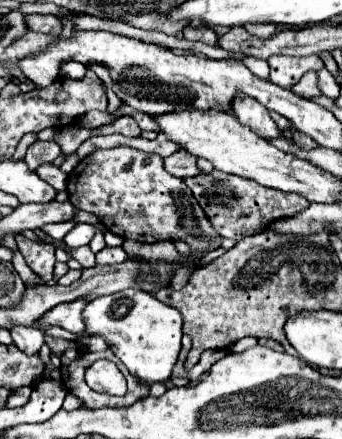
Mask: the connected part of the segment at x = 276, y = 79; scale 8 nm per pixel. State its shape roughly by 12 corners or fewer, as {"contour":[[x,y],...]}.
{"contour":[[272,56],[272,82],[292,88],[320,56]]}

